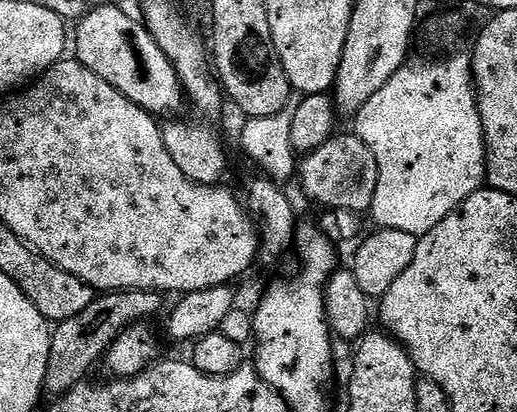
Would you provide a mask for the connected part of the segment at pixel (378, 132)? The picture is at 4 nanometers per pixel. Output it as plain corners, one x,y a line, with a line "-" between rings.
457,52
446,60
406,62
391,82
363,106
359,114
361,141
375,154
379,166
379,182
371,209
377,228
407,230
418,238
426,236
447,214
451,214
471,194
481,191
486,183
485,131
477,109
477,93
473,87
473,61

